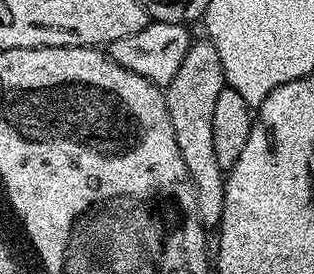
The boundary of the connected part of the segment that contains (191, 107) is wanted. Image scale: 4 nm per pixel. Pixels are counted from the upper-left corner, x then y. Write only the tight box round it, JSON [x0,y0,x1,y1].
[165,40,225,227]

